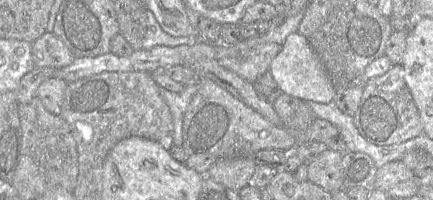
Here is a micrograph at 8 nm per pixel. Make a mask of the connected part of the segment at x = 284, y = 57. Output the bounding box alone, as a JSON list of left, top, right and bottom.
[269,32,336,104]

